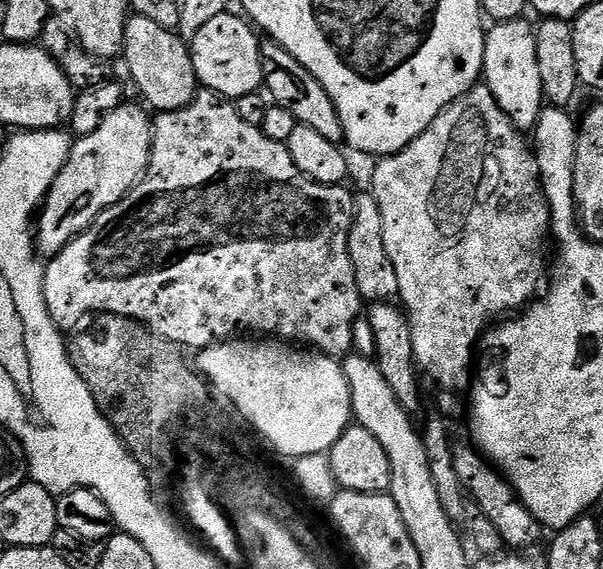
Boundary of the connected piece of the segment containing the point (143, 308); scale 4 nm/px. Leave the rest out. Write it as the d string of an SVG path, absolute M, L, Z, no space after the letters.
M201 89L196 99L186 104L186 108L165 110L152 118L152 151L144 177L129 194L118 200L118 204L106 208L106 212L99 214L90 228L70 240L70 244L66 244L66 248L62 248L62 252L44 266L44 299L50 320L62 332L72 332L93 316L113 314L141 322L158 336L177 342L192 352L205 350L216 342L226 342L237 336L267 336L272 340L291 340L337 360L343 359L353 349L356 317L362 314L362 299L358 292L358 280L354 280L354 264L350 264L348 239L356 200L353 191L348 189L347 185L323 186L298 172L298 164L290 160L285 143L270 140L270 136L263 134L259 126L246 124L238 114L236 105L229 99L220 97L212 90Z

